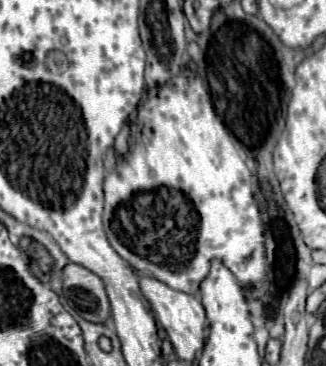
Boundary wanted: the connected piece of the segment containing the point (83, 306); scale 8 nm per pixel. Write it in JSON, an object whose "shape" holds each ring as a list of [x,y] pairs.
{"shape":[[[68,263],[62,269],[62,293],[72,309],[84,319],[104,323],[110,317],[110,303],[104,283],[98,275],[84,269],[82,265]]]}

